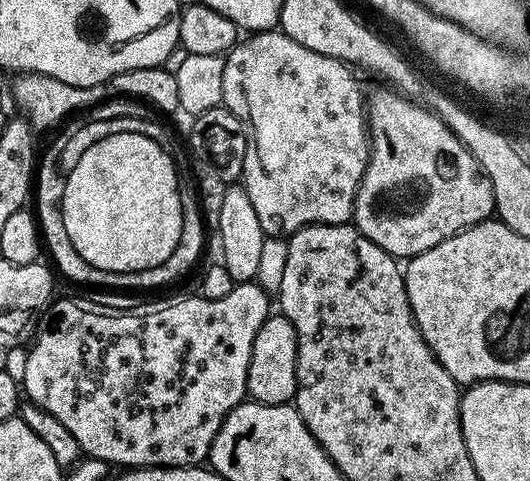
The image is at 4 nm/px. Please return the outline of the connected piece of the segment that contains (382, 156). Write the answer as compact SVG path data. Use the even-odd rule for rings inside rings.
M394 88L382 89L375 90L372 94L370 91L365 98L371 154L367 157L365 176L361 176L361 184L357 188L353 225L355 229L360 230L369 240L373 240L373 244L377 244L377 248L384 250L392 258L396 260L410 260L417 257L421 252L429 252L429 248L441 244L441 240L449 240L449 236L460 234L465 228L469 228L478 222L488 221L495 214L495 197L493 196L491 182L477 164L475 157L465 148L465 144L461 144L459 137L443 123L442 118L439 117L434 109L426 110L425 107L418 106L415 100L412 100L406 94L400 94Z

